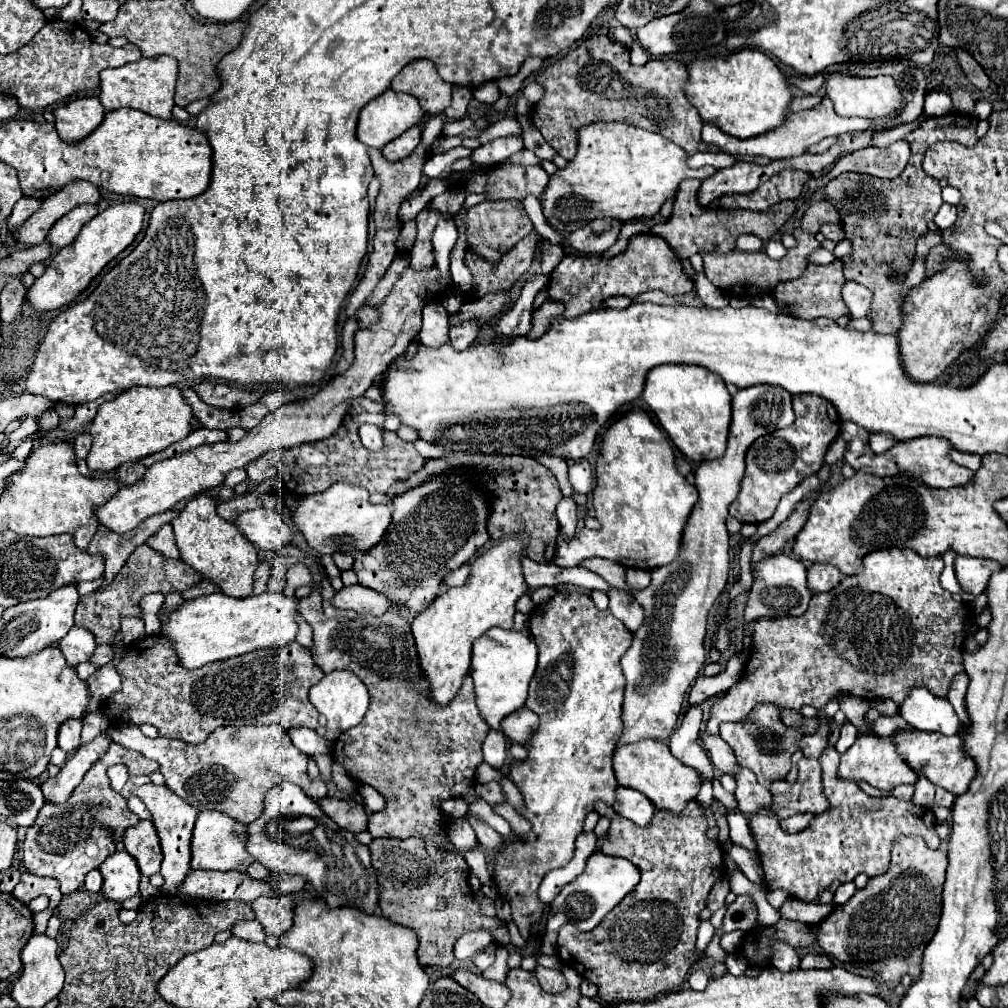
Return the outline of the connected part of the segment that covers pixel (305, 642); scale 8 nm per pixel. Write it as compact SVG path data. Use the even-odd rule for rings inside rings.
M299 619L299 635L295 637L295 641L307 649L313 647L313 635L307 633L307 621L305 619Z

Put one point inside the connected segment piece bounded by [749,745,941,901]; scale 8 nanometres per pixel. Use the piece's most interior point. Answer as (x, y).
(855, 835)

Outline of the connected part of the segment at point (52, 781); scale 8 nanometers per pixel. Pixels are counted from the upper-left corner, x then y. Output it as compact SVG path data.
M103 732L95 737L91 743L79 747L75 755L61 767L57 777L49 777L45 783L41 783L41 791L47 801L51 803L65 803L73 789L81 783L83 775L93 767L95 761L99 761L111 745L111 739Z

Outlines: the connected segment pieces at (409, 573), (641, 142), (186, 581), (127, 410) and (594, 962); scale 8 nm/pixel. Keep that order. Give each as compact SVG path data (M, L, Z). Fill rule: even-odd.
M459 465L459 467L447 469L443 475L429 477L427 481L423 481L421 485L417 485L417 487L405 491L403 495L397 495L397 497L393 499L393 509L395 509L395 511L393 511L393 523L391 523L391 527L387 529L387 535L383 537L383 543L379 543L379 547L373 547L373 551L355 555L355 565L353 565L353 569L355 569L357 577L359 577L359 583L365 585L365 587L371 587L371 589L375 589L375 591L381 591L383 595L387 595L387 597L391 599L391 603L403 603L403 605L407 605L411 611L423 611L423 609L435 599L435 595L437 595L437 591L439 591L439 585L441 585L441 579L443 579L449 571L453 571L453 569L457 569L457 567L469 563L469 561L473 559L473 555L489 541L487 521L489 521L489 515L491 515L491 501L493 501L493 495L491 495L491 493L485 493L485 491L479 487L479 477L481 477L481 473L477 473L475 467L463 467L463 465Z
M627 123L587 125L579 129L577 155L549 179L541 197L545 219L559 233L571 233L581 221L588 223L599 217L613 217L619 223L653 217L667 199L677 195L681 181L703 181L717 171L715 167L691 169L687 161L687 151L659 133Z
M139 545L131 557L125 561L123 569L111 581L111 587L103 591L95 591L89 597L81 597L79 607L75 611L75 625L91 631L95 635L97 645L111 645L113 637L121 629L123 617L139 617L143 619L141 599L149 593L183 593L189 587L203 581L203 575L183 563L181 559L167 559L159 551L151 549L149 545Z
M139 385L119 393L115 399L105 401L89 431L93 435L93 447L87 455L87 465L93 471L115 471L121 463L137 461L169 445L187 439L191 433L193 409L185 401L183 391L177 385L147 387Z
M689 801L681 813L659 809L651 827L637 827L629 819L615 815L601 851L629 859L639 867L641 881L595 931L579 933L575 927L561 927L557 955L577 969L583 979L595 983L599 997L607 1005L649 1003L659 995L679 991L691 969L699 911L705 909L711 887L725 873L723 849L715 839L707 837L707 819L699 803ZM635 905L645 905L649 915L637 921L631 919L629 911Z

